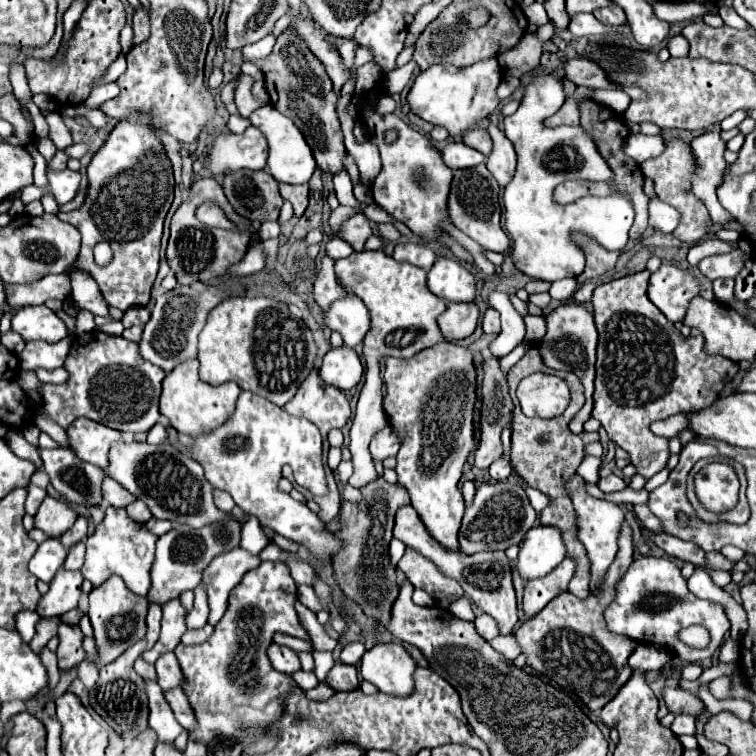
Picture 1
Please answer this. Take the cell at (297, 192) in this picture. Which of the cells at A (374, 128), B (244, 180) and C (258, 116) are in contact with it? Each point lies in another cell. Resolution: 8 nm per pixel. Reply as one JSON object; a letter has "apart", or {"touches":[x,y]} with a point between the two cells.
{"A":"apart","B":{"touches":[280,193]},"C":{"touches":[292,183]}}

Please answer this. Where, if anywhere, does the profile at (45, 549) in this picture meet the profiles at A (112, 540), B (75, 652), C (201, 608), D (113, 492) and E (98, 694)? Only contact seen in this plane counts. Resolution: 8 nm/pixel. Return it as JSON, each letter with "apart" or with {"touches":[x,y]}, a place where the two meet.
{"A":"apart","B":"apart","C":"apart","D":"apart","E":"apart"}

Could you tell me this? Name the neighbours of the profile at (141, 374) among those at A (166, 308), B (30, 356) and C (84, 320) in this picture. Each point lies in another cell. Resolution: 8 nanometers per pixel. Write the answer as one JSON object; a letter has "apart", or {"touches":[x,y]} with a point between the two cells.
{"A":{"touches":[149,360]},"B":{"touches":[69,352]},"C":{"touches":[85,332]}}

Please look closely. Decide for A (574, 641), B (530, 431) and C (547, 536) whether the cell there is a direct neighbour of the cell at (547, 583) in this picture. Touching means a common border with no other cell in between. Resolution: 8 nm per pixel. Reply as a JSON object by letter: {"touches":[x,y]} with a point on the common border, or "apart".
{"A":{"touches":[546,603]},"B":{"touches":[572,571]},"C":{"touches":[540,577]}}

